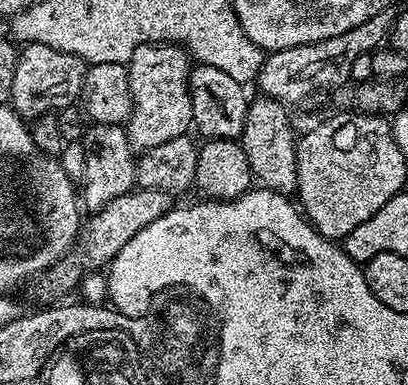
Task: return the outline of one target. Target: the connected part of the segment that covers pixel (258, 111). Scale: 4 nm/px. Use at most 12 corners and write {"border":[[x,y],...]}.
{"border":[[260,94],[241,142],[260,188],[291,197],[297,131],[288,108]]}

